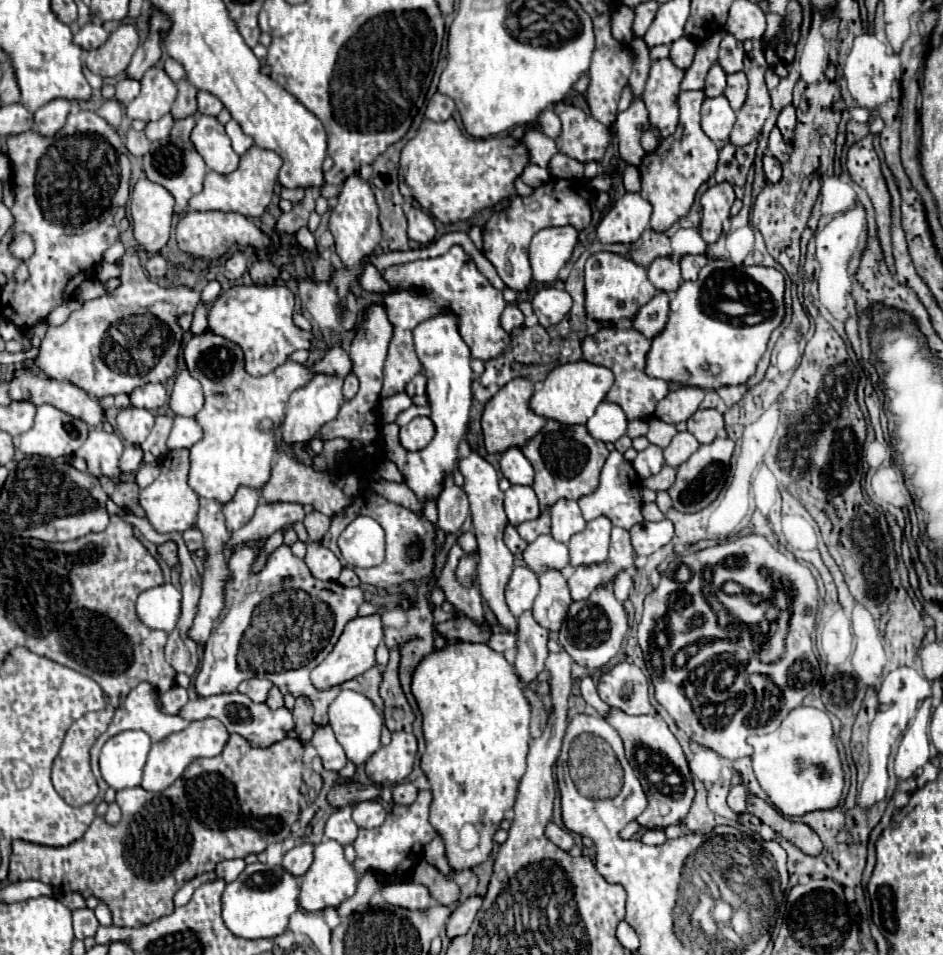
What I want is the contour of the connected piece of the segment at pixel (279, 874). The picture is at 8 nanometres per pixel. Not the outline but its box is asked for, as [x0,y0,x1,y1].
[222,862,298,938]

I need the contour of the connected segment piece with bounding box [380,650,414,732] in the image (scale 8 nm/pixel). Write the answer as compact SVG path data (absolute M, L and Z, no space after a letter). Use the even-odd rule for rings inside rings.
M390 650L390 662L380 682L380 696L384 700L384 718L390 732L398 732L398 730L412 732L414 712L398 682L398 660L400 660L398 650Z

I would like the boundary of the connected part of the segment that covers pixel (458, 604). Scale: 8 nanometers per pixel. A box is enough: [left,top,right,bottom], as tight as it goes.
[436,544,484,624]

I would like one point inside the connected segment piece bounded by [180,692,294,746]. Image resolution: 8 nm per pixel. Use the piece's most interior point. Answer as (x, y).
(256, 722)

